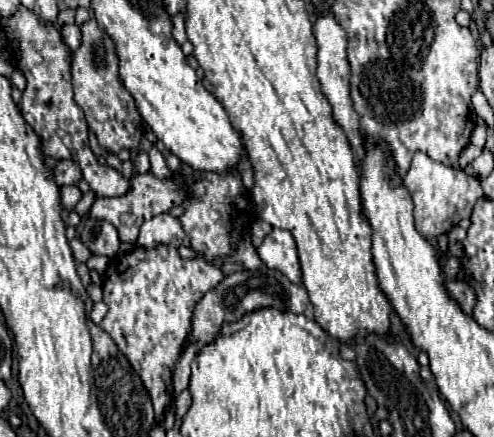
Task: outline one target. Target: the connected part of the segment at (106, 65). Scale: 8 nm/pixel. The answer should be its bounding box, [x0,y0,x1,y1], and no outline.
[72,18,142,152]

